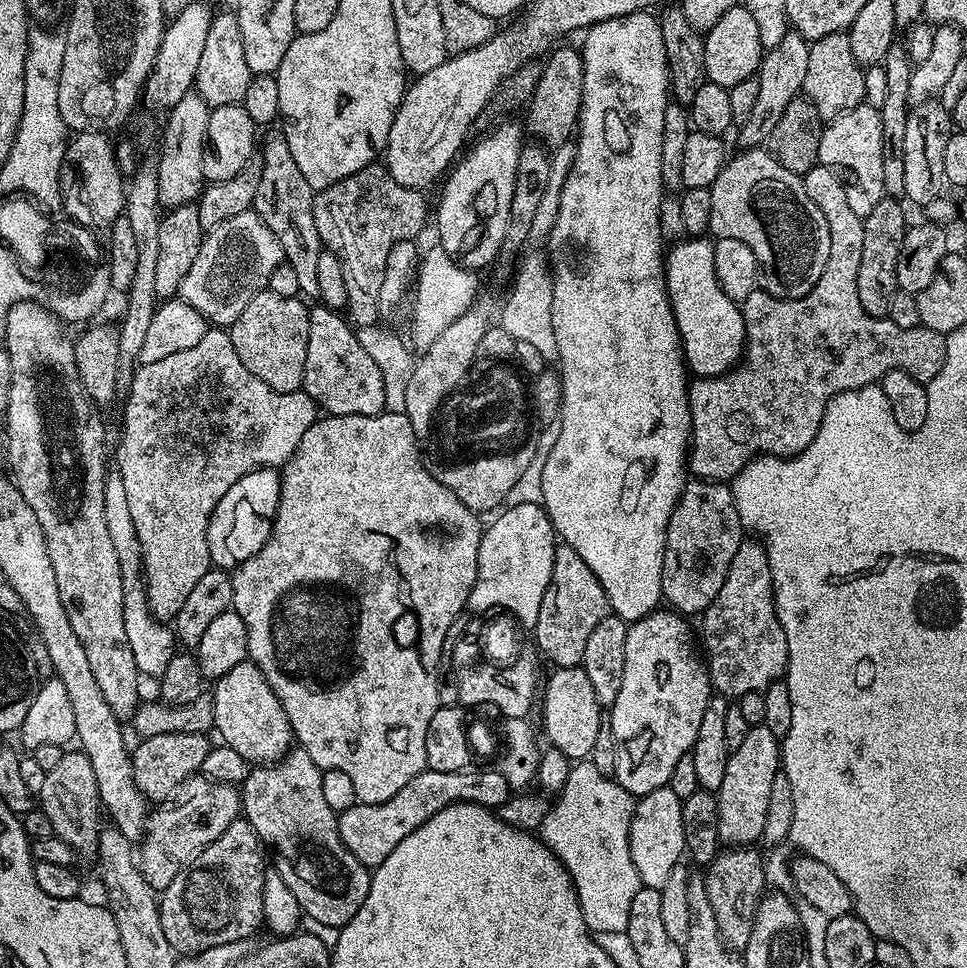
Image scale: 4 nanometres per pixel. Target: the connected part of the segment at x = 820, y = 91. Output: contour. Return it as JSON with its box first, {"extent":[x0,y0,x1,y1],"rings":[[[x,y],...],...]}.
{"extent":[803,32,866,122],"rings":[[[835,32],[826,34],[826,38],[818,38],[809,43],[810,63],[806,66],[806,82],[804,83],[803,95],[811,102],[814,109],[824,122],[834,120],[844,112],[854,110],[854,106],[865,103],[866,82],[864,81],[865,69],[854,58],[850,50],[850,38],[847,32]]]}

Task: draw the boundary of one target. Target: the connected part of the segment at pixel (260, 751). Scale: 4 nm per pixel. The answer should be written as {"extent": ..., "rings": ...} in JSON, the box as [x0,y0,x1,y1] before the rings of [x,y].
{"extent":[210,659,294,765],"rings":[[[246,659],[238,666],[234,666],[234,670],[226,670],[226,674],[219,676],[215,684],[216,689],[211,689],[210,692],[216,723],[215,735],[220,735],[219,739],[223,743],[238,750],[238,754],[242,754],[242,758],[246,758],[253,765],[272,764],[275,760],[282,759],[294,744],[292,727],[286,718],[286,710],[282,710],[282,702],[278,702],[278,694],[274,694],[274,690],[270,690],[270,682],[262,678],[262,670],[258,670],[258,666],[254,666],[251,660]]]}

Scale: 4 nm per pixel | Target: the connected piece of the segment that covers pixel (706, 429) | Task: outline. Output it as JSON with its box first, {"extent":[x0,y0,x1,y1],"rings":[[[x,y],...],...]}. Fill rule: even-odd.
{"extent":[686,163,948,482],"rings":[[[818,163],[802,179],[806,194],[814,206],[822,210],[826,226],[830,226],[830,258],[826,258],[826,270],[822,270],[822,278],[818,278],[814,290],[797,300],[774,298],[763,290],[752,292],[750,298],[742,301],[746,338],[740,363],[722,376],[696,378],[689,383],[692,438],[686,468],[697,480],[730,482],[754,454],[781,458],[796,456],[814,442],[826,406],[838,394],[862,384],[875,384],[895,368],[906,370],[906,374],[914,379],[927,382],[933,380],[938,370],[942,370],[942,362],[946,362],[948,337],[945,333],[923,326],[903,328],[892,318],[871,316],[860,308],[856,273],[850,270],[850,266],[862,262],[864,221],[850,210],[844,184],[836,177],[834,169]]]}

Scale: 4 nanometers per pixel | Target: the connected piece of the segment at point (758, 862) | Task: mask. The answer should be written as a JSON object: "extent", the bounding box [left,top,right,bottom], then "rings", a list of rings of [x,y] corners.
{"extent":[704,846,766,950],"rings":[[[756,846],[729,847],[721,851],[704,872],[706,898],[710,898],[722,942],[732,950],[742,950],[750,942],[750,930],[754,930],[754,914],[760,899],[766,895],[764,860],[758,849]]]}

